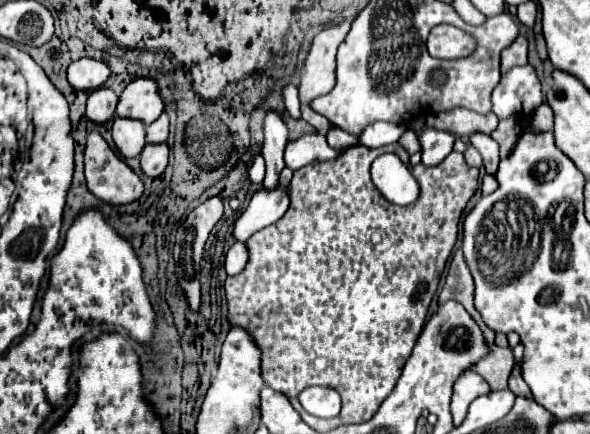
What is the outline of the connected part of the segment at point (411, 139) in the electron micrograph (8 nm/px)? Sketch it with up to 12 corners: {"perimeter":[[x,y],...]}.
{"perimeter":[[407,129],[399,143],[415,153],[421,149],[419,135]]}

